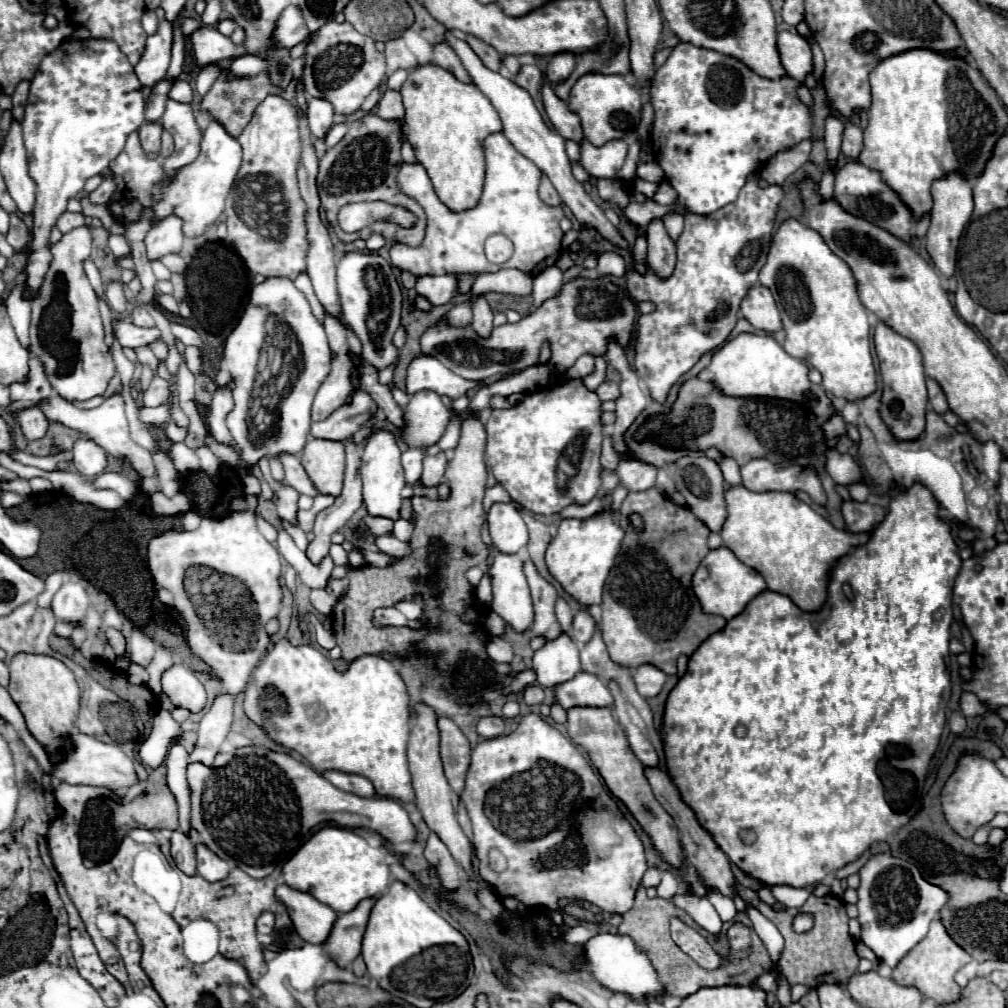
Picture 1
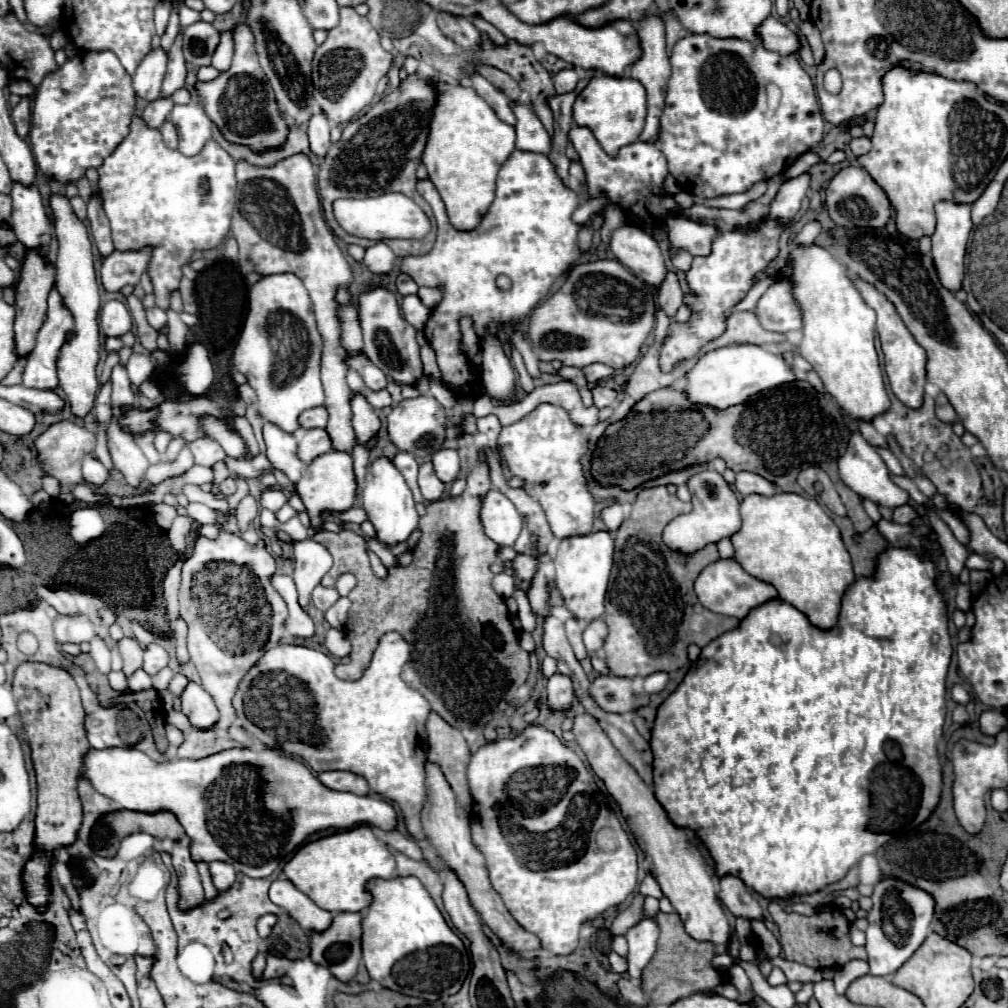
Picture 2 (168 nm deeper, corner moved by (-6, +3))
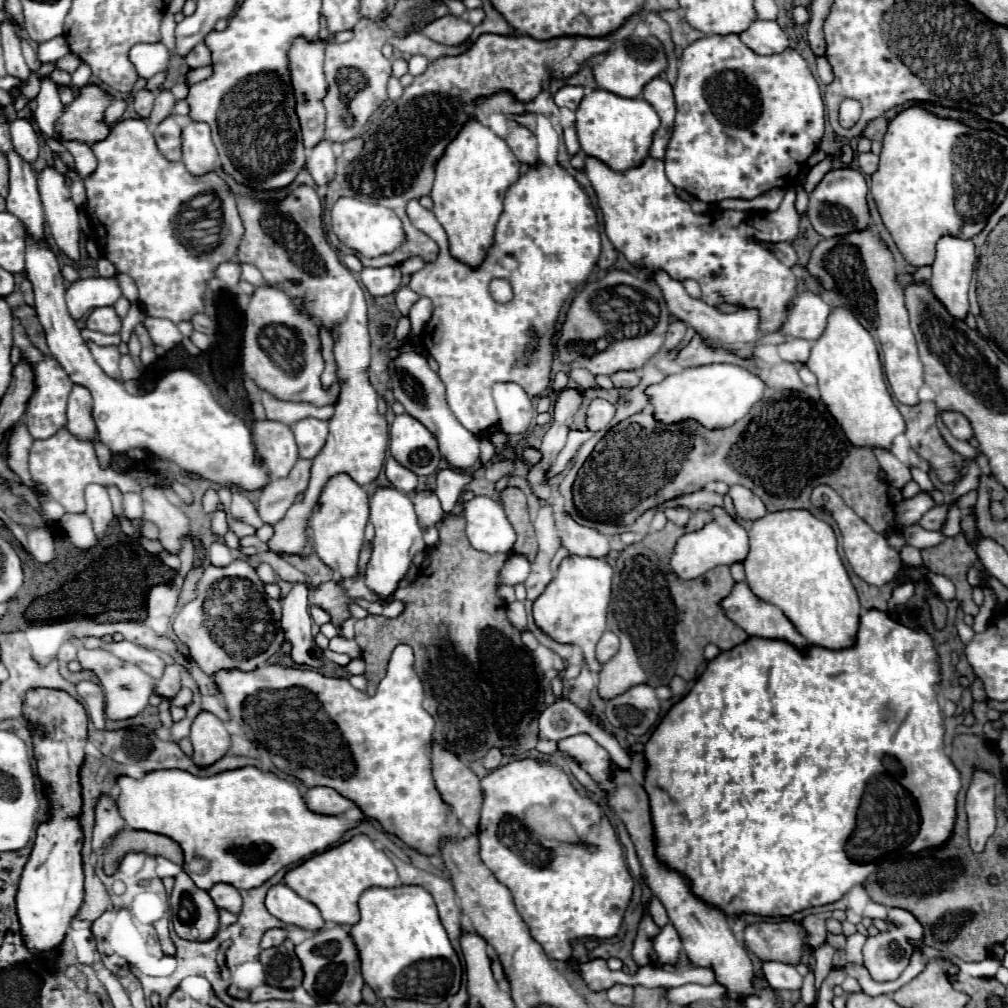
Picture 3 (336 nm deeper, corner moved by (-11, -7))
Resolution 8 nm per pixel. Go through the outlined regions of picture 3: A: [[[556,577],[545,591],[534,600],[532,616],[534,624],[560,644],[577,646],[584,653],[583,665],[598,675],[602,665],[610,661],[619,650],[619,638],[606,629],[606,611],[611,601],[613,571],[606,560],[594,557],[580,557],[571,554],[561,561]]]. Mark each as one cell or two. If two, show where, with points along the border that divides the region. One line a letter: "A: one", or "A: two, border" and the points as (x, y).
A: two, border (604, 632), (599, 637), (594, 648), (594, 656), (602, 664)

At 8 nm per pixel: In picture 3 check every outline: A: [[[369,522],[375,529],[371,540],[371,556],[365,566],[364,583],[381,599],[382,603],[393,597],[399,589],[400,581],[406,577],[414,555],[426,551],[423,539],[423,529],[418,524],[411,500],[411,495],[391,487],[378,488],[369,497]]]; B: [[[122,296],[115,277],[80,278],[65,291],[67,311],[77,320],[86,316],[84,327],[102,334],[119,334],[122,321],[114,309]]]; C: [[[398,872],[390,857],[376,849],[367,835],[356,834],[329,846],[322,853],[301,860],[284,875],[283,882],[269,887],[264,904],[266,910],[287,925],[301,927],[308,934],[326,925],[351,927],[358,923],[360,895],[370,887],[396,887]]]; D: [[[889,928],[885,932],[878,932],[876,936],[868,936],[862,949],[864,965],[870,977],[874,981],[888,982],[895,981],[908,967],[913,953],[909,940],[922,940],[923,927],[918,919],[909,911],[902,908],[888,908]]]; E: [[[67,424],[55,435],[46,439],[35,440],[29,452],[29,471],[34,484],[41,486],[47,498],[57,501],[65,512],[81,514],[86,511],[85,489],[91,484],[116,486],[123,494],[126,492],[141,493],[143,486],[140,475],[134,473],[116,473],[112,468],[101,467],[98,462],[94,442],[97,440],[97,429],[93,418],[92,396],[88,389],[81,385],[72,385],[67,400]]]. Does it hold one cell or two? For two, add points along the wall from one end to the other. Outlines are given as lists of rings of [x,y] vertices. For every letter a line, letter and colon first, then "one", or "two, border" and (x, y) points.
A: one
B: two, border (113, 306), (94, 307), (85, 315)
C: two, border (282, 882), (300, 896), (309, 900), (319, 910), (326, 924)
D: one
E: two, border (64, 428), (77, 438), (93, 442)

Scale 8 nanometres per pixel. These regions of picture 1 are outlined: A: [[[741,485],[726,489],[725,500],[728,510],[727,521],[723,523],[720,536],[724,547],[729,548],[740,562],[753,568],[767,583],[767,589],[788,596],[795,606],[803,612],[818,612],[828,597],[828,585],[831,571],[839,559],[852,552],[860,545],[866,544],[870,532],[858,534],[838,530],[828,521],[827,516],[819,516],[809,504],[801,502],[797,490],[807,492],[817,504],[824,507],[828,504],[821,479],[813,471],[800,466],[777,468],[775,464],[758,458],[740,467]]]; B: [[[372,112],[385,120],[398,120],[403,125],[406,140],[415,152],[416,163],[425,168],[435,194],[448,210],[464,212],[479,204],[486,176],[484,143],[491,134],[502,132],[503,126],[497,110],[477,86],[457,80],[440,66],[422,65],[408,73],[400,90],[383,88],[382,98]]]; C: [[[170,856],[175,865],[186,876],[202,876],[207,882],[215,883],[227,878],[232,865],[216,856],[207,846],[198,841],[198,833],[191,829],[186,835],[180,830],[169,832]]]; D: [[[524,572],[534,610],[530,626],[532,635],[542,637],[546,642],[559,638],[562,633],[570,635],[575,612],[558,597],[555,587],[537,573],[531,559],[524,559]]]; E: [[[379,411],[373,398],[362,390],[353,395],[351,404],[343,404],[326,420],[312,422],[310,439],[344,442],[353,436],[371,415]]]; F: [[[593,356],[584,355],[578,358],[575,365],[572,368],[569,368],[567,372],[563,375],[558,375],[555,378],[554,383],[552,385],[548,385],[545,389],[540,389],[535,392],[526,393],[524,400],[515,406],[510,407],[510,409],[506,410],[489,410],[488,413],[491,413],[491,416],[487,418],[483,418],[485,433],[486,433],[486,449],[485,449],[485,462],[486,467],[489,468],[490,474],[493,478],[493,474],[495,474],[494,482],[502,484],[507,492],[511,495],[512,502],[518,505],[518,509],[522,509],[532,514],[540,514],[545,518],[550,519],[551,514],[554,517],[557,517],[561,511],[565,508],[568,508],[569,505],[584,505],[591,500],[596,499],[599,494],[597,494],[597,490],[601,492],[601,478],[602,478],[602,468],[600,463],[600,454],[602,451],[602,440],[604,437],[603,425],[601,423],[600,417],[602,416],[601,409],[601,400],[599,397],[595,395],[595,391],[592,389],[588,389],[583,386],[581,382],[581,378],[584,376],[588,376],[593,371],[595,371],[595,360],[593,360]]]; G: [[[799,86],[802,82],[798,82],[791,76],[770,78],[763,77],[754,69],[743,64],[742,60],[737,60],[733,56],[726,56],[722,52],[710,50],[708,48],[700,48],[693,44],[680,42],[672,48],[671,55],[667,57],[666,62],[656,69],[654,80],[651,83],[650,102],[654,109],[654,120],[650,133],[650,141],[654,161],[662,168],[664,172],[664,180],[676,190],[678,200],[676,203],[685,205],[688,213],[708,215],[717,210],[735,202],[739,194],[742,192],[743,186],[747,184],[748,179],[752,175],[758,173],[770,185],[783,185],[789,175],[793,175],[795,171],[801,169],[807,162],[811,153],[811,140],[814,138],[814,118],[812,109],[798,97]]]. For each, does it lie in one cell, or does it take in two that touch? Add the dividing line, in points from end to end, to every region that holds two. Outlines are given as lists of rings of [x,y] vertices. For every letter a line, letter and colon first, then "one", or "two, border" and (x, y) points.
A: two, border (741, 485), (753, 491), (782, 490), (791, 491), (796, 494)
B: two, border (398, 90), (402, 99), (403, 125)
C: two, border (198, 841), (195, 847), (195, 869), (197, 874)
D: two, border (558, 597), (555, 602), (554, 614), (562, 632)
E: one
F: one
G: two, border (810, 141), (803, 139), (793, 147), (779, 151), (762, 167), (759, 174)

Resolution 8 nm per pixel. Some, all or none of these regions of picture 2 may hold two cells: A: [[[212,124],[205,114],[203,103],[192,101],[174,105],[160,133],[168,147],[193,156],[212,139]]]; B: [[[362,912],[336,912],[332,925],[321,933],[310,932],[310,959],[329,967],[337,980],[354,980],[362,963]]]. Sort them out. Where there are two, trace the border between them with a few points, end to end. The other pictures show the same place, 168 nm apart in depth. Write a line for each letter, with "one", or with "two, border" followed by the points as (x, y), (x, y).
A: two, border (167, 120), (170, 120), (176, 129), (178, 148)
B: one

